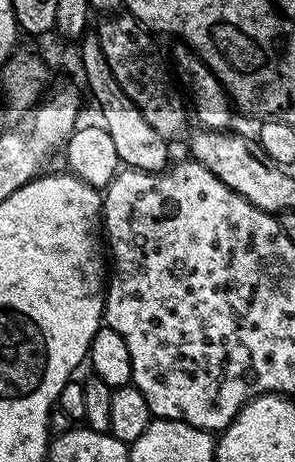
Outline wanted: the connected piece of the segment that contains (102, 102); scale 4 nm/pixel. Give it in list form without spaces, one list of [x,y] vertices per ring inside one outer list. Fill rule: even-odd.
[[[88,36],[79,43],[82,65],[85,69],[86,90],[92,93],[91,101],[102,110],[107,121],[106,132],[114,140],[115,151],[118,152],[121,163],[134,170],[163,170],[169,165],[169,143],[146,120],[142,112],[122,92],[122,84],[114,80],[114,72],[110,72],[110,64],[106,64],[106,52],[102,52],[100,39]]]

